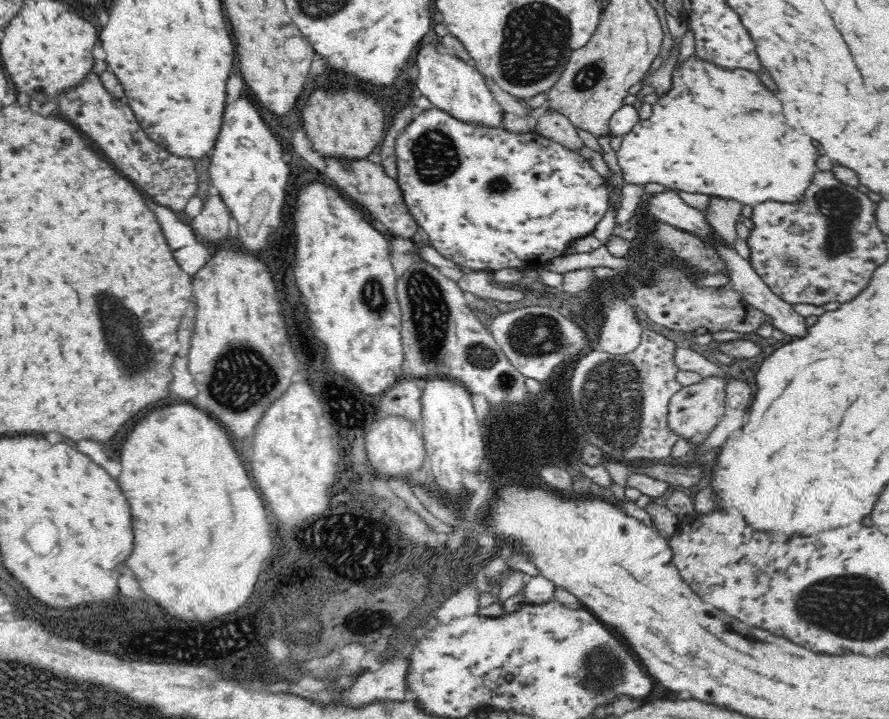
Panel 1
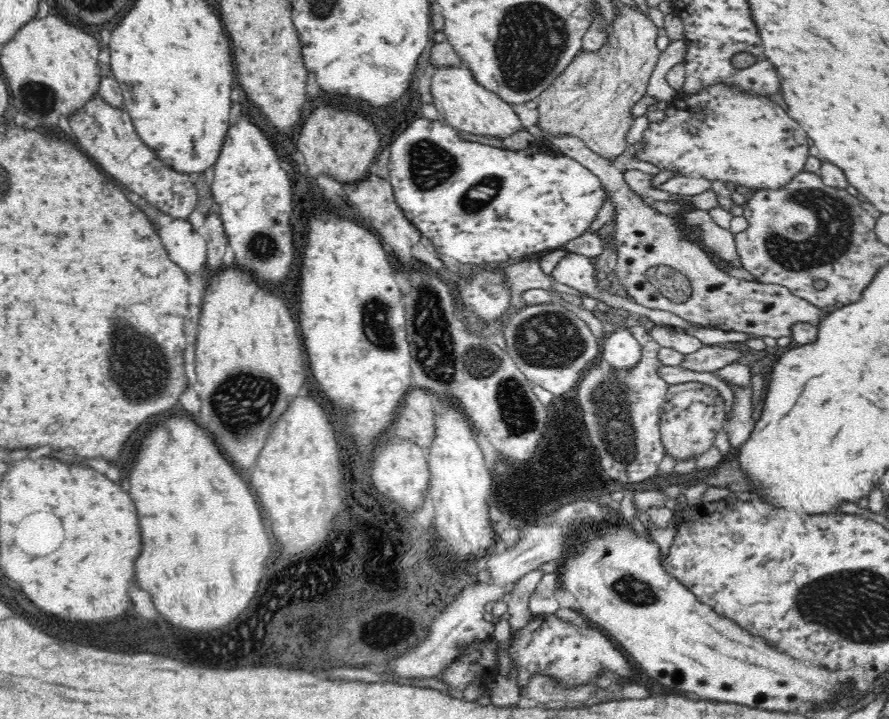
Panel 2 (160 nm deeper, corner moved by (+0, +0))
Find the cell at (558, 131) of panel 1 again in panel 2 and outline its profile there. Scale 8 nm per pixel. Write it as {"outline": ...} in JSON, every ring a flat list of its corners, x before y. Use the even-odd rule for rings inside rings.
{"outline":[[546,136,559,147,562,154,569,156,588,170,592,171,604,184,611,202,615,203,615,232,614,241,617,254,615,274,626,286,632,299,646,308,654,310,668,310,689,322,697,322,712,329,719,328,726,332,746,332,756,336,770,336,782,338,790,336,795,324,808,323,818,328,823,321,822,309,810,304,807,300,792,294,789,288,781,284,766,284,764,282,747,281,729,275,724,267,714,262,700,243,690,241,683,234,683,230,674,222,674,216,664,215,644,205,628,186,624,175,618,171,616,165,599,157,596,153,586,148,584,142,576,137,551,137],[654,266,672,266,682,272,690,284,692,294,686,302,672,302,664,296,654,284,648,280,648,270]]}

